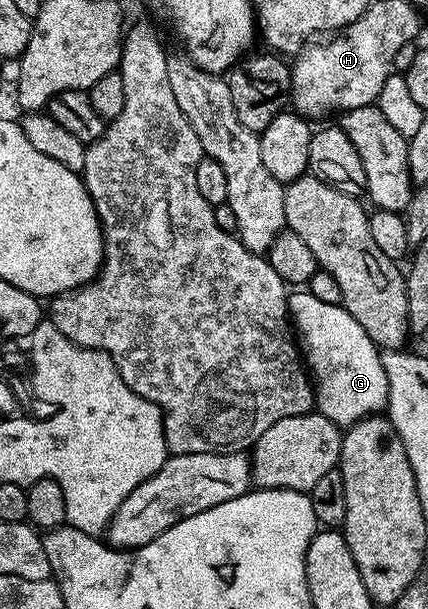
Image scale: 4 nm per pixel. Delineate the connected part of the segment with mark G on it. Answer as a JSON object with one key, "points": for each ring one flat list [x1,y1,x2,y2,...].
{"points":[[301,288,288,295,289,317,292,329,299,339,300,349,303,351,303,362,311,375,311,381,315,387,315,410,328,420,331,420,340,428,348,428,359,420,368,418,370,414,376,414,386,409,389,401,387,373,380,364,381,350,359,328,359,320,345,311,345,307,335,304,323,304,323,300,311,296,308,289]]}

